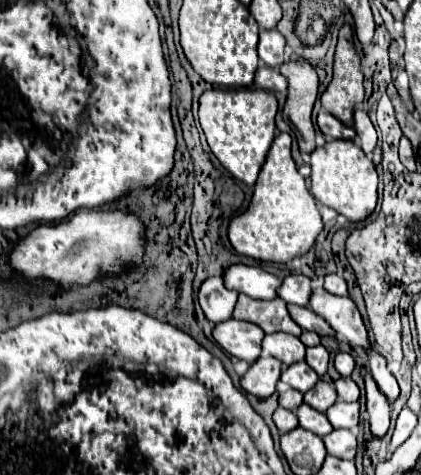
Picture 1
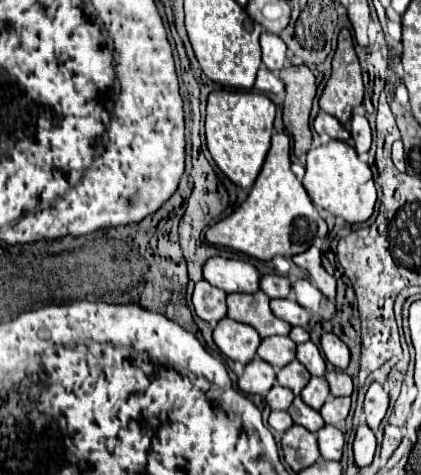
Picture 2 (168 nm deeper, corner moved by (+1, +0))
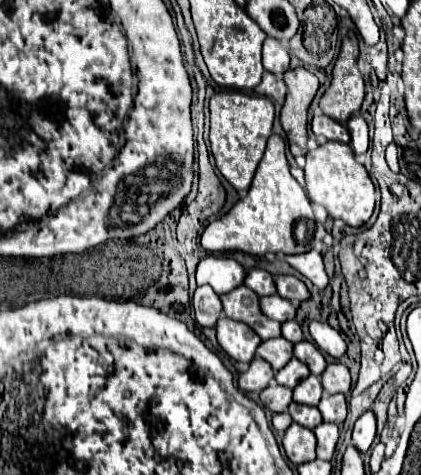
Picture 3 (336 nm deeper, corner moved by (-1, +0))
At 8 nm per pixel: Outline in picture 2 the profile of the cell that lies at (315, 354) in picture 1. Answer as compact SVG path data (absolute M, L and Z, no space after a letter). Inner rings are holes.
M312 341L298 345L296 359L310 371L310 375L324 375L326 371L326 359Z

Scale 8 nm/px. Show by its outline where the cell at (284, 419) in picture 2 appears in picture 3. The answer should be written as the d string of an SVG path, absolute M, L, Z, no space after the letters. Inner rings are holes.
M284 411L284 413L276 413L274 417L272 417L272 425L274 425L274 429L278 431L278 433L284 433L288 427L290 427L290 423L292 423L292 419L290 419L290 415Z

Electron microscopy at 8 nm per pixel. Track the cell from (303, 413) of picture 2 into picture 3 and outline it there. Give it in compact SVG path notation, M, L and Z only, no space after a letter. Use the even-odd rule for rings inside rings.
M290 403L288 407L288 413L290 417L302 425L302 427L308 427L308 429L314 429L322 423L322 415L316 407L310 407L310 405L298 405L298 403Z

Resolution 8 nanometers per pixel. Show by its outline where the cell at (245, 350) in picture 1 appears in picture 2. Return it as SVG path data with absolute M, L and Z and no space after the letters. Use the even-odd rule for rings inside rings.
M224 317L214 329L214 343L226 357L246 365L256 357L260 335L254 327Z

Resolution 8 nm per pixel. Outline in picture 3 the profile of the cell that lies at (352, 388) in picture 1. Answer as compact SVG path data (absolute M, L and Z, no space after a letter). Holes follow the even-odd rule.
M328 363L322 373L322 387L326 393L348 393L350 391L350 371L344 363Z

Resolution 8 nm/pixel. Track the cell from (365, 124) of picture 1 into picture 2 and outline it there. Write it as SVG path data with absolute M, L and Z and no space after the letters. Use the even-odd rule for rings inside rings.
M354 115L352 123L350 123L350 133L354 139L354 147L358 151L358 155L368 153L370 143L372 143L372 131L370 131L370 123L364 115Z

